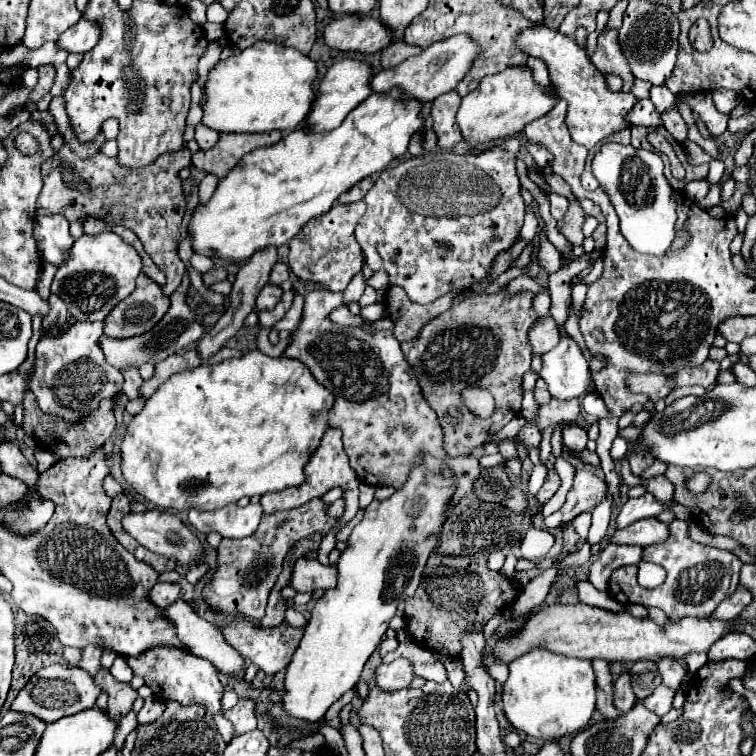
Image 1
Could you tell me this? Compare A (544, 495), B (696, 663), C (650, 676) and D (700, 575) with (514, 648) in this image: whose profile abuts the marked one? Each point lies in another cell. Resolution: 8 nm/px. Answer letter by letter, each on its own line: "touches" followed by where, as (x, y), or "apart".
A: apart
B: touches (694, 652)
C: touches (641, 660)
D: touches (689, 615)

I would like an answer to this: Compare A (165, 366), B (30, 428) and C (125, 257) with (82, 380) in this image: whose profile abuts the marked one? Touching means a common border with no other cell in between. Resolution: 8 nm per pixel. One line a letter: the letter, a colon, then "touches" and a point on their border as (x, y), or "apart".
A: apart
B: touches (61, 416)
C: touches (89, 321)

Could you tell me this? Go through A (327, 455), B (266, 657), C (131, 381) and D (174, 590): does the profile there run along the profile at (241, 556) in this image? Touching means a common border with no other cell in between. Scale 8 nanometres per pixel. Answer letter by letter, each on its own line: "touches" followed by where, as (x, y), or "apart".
A: touches (292, 508)
B: touches (249, 619)
C: apart
D: apart

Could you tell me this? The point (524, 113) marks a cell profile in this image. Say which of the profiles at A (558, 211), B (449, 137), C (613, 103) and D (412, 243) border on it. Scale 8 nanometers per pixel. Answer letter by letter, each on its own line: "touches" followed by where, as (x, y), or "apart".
A: apart
B: touches (456, 120)
C: touches (555, 90)
D: touches (510, 136)

